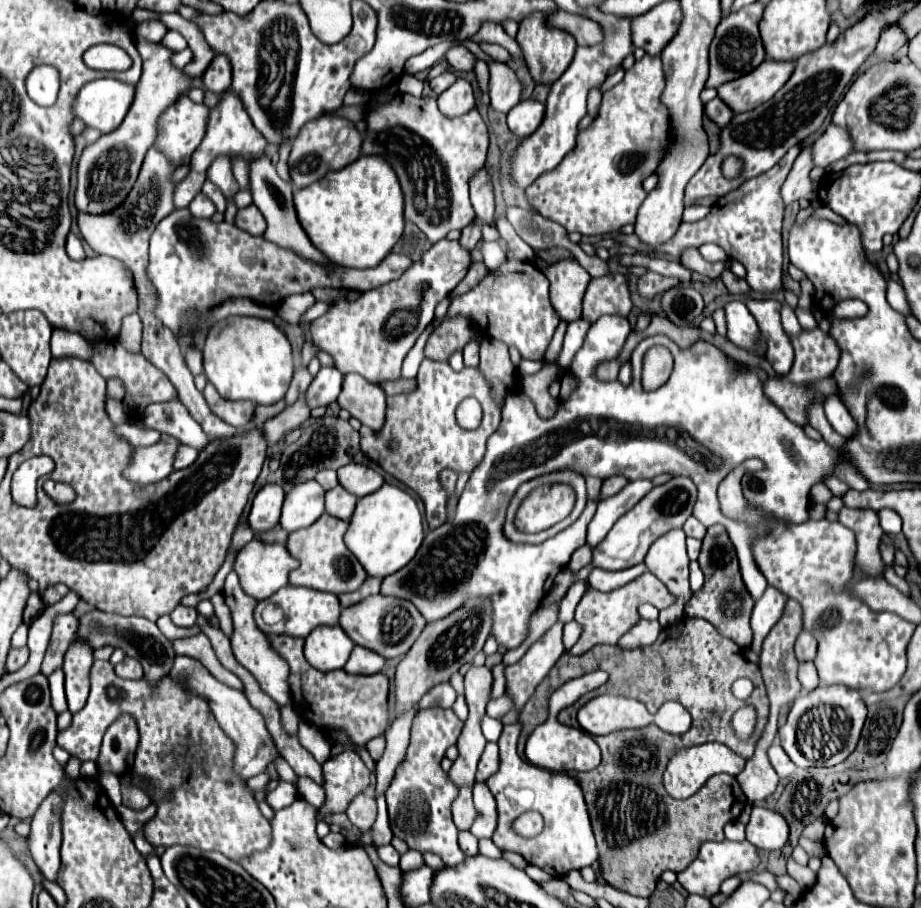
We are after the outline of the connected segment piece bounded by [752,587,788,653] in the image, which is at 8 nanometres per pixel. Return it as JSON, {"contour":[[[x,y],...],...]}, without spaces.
{"contour":[[[768,587],[764,591],[764,595],[758,599],[758,603],[754,605],[754,611],[752,611],[752,631],[754,631],[752,649],[756,653],[760,653],[760,645],[762,645],[764,637],[770,633],[772,625],[782,617],[786,601],[788,601],[788,597],[782,591]]]}

